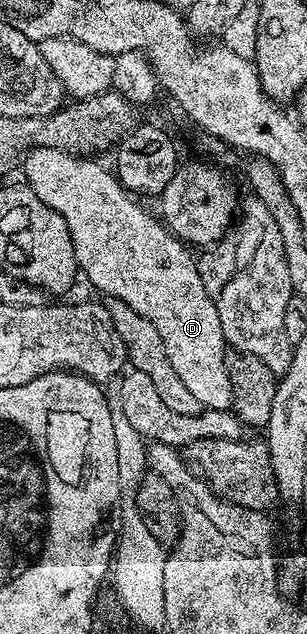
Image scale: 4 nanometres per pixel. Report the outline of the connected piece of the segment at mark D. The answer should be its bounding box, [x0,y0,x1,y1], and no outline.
[23,149,232,409]

